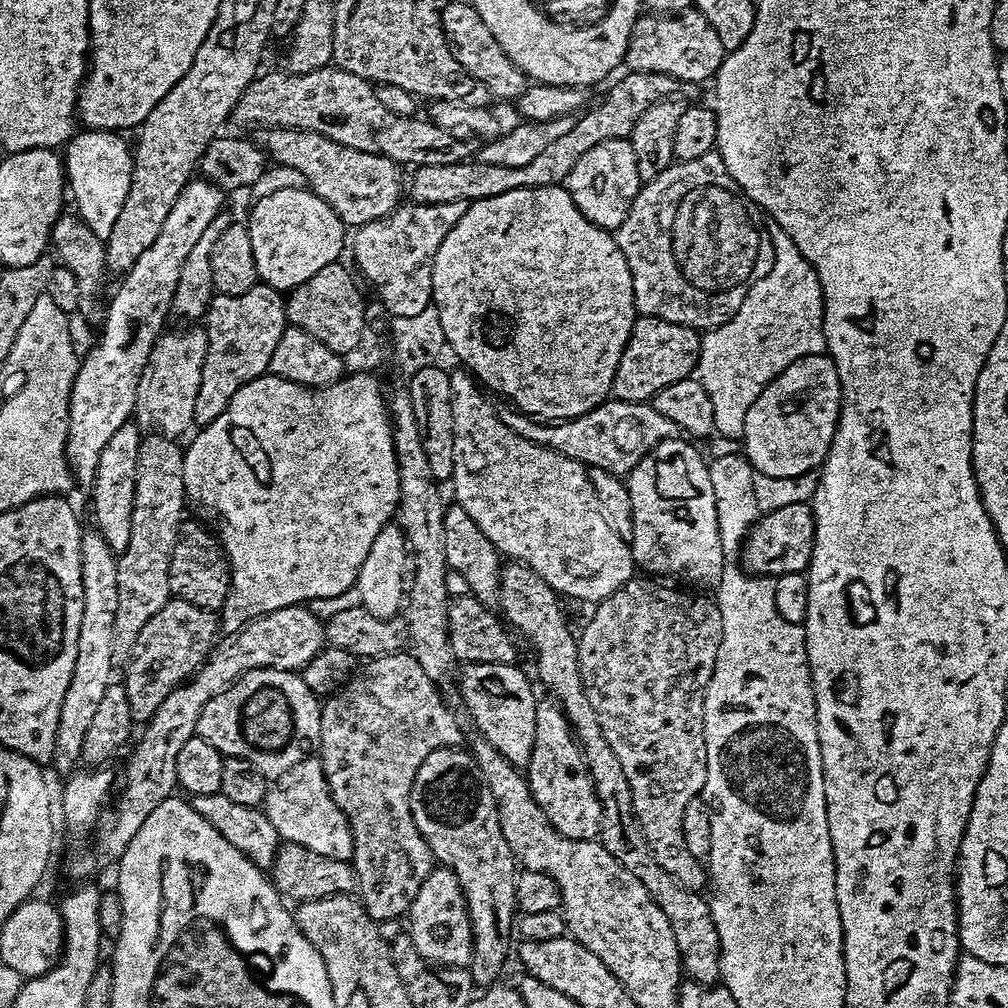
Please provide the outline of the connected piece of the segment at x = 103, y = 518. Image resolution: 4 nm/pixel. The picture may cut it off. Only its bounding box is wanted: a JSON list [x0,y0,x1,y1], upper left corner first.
[90,422,142,554]

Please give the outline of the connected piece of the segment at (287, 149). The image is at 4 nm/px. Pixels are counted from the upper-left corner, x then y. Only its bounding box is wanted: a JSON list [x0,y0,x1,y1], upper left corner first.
[258,128,402,226]

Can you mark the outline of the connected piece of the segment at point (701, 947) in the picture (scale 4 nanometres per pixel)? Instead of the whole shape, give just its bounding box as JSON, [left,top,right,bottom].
[651,880,721,985]

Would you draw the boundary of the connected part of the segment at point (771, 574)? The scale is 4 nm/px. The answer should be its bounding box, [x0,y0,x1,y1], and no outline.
[739,503,815,578]

